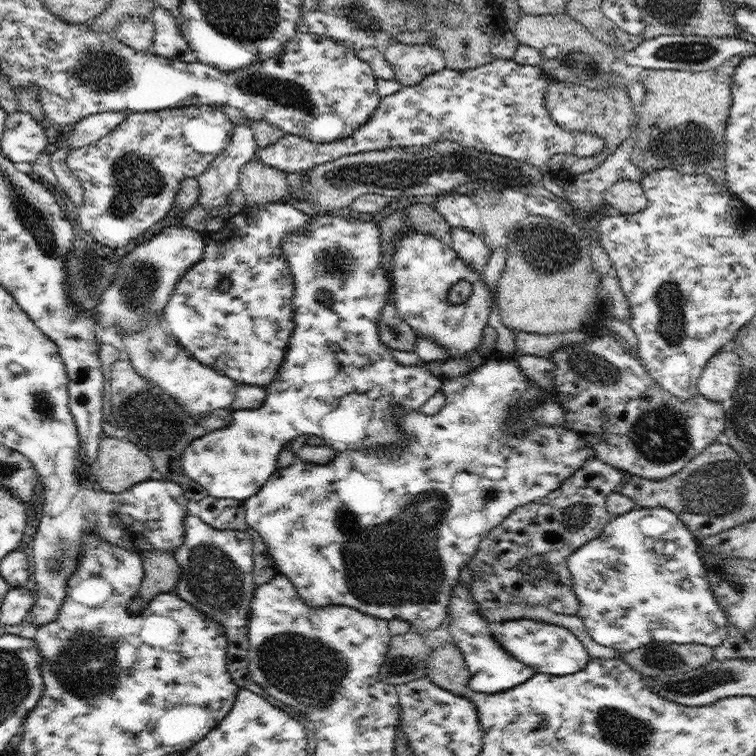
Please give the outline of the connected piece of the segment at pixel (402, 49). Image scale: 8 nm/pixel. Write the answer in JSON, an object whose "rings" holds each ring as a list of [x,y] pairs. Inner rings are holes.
{"rings":[[[392,42],[383,53],[395,72],[395,79],[403,86],[418,84],[425,76],[447,67],[442,51],[428,43]]]}

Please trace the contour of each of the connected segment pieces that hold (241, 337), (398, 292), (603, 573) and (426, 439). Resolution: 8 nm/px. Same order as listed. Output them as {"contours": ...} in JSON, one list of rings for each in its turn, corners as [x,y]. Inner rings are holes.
{"contours":[[[[294,201],[271,202],[266,206],[252,205],[243,208],[240,213],[230,216],[218,232],[204,230],[204,257],[196,265],[192,265],[174,287],[159,319],[163,331],[188,350],[188,355],[206,367],[216,368],[240,385],[266,388],[279,371],[295,327],[292,298],[296,287],[282,251],[282,242],[290,234],[308,232],[310,220],[306,213],[296,208]],[[224,283],[230,285],[226,293],[220,291],[220,285]]],[[[412,232],[394,242],[394,262],[392,262],[395,290],[395,307],[400,318],[412,327],[418,337],[428,337],[448,349],[447,360],[462,360],[468,354],[477,354],[476,348],[482,342],[484,326],[488,325],[489,312],[493,303],[492,292],[484,284],[483,274],[471,269],[451,248],[447,241],[438,240],[424,232]],[[466,281],[472,284],[472,297],[464,304],[450,304],[448,296],[456,282]]],[[[640,507],[613,517],[594,540],[589,540],[567,558],[572,577],[571,589],[579,602],[577,615],[583,620],[587,633],[598,644],[622,653],[654,640],[660,644],[720,646],[728,636],[729,622],[710,588],[705,563],[699,551],[698,538],[688,530],[679,516],[665,507]]],[[[509,356],[489,358],[464,376],[446,379],[442,383],[441,391],[446,395],[446,400],[438,414],[428,416],[422,411],[403,410],[403,406],[397,406],[393,417],[397,420],[397,425],[401,426],[401,431],[405,432],[399,446],[337,452],[337,457],[328,464],[297,461],[286,468],[278,467],[257,494],[245,501],[245,521],[264,539],[269,555],[276,561],[278,572],[292,581],[301,599],[308,606],[343,604],[387,621],[401,618],[409,622],[412,630],[415,629],[421,635],[440,628],[446,614],[449,614],[451,592],[459,582],[462,567],[470,564],[482,539],[496,528],[497,524],[509,517],[515,508],[548,497],[550,492],[554,492],[568,480],[587,460],[597,457],[596,451],[568,428],[539,424],[534,430],[525,430],[521,434],[513,434],[509,430],[514,419],[521,417],[524,411],[530,412],[545,397],[545,392],[537,384],[533,384],[518,367],[518,363]]]]}

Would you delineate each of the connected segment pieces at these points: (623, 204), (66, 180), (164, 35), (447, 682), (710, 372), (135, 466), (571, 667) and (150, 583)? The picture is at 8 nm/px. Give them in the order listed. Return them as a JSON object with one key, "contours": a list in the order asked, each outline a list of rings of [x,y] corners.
{"contours":[[[[620,179],[602,195],[605,206],[613,206],[624,214],[641,212],[649,203],[641,181]]],[[[60,147],[51,154],[51,167],[58,180],[60,189],[63,190],[70,200],[77,206],[83,203],[84,189],[78,180],[78,177],[70,170],[67,165],[67,156],[71,150],[68,147]]],[[[157,5],[150,18],[155,25],[152,52],[185,63],[197,60],[195,52],[190,48],[188,41],[181,33],[177,18],[169,10]]],[[[450,642],[436,647],[427,660],[427,678],[444,690],[469,696],[470,671],[461,650]]],[[[719,349],[697,380],[697,392],[710,400],[722,403],[732,398],[741,372],[738,353],[734,349]]],[[[102,436],[91,466],[95,489],[120,493],[139,482],[148,480],[154,472],[152,459],[126,438]]],[[[520,618],[494,622],[493,627],[493,635],[496,640],[500,641],[500,644],[512,656],[515,656],[521,663],[533,668],[536,673],[556,676],[574,674],[584,670],[591,659],[587,648],[577,636],[574,636],[567,628],[554,623]]],[[[149,550],[141,554],[143,579],[139,594],[129,604],[131,613],[139,613],[148,608],[155,596],[176,590],[181,568],[174,554],[165,550]]]]}

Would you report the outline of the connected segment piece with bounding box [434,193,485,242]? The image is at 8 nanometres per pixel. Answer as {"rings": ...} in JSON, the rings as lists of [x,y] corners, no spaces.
{"rings":[[[456,193],[443,196],[442,194],[435,202],[434,207],[444,217],[448,225],[454,228],[466,228],[466,230],[482,236],[485,242],[480,212],[468,195]]]}

